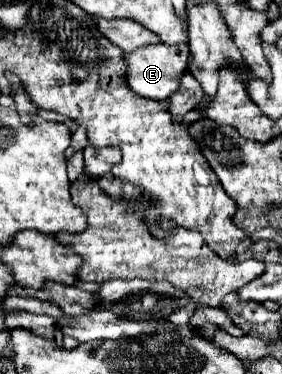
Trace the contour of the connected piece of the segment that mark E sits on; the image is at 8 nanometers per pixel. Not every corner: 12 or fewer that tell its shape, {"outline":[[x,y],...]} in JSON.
{"outline":[[188,45],[126,53],[128,85],[168,99],[190,65]]}

